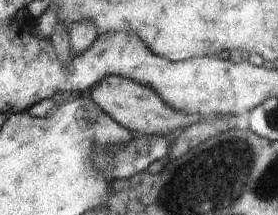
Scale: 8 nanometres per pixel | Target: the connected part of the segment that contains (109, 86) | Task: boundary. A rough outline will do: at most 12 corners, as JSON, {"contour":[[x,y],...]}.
{"contour":[[116,75],[90,98],[139,134],[175,133],[189,114],[153,88]]}

